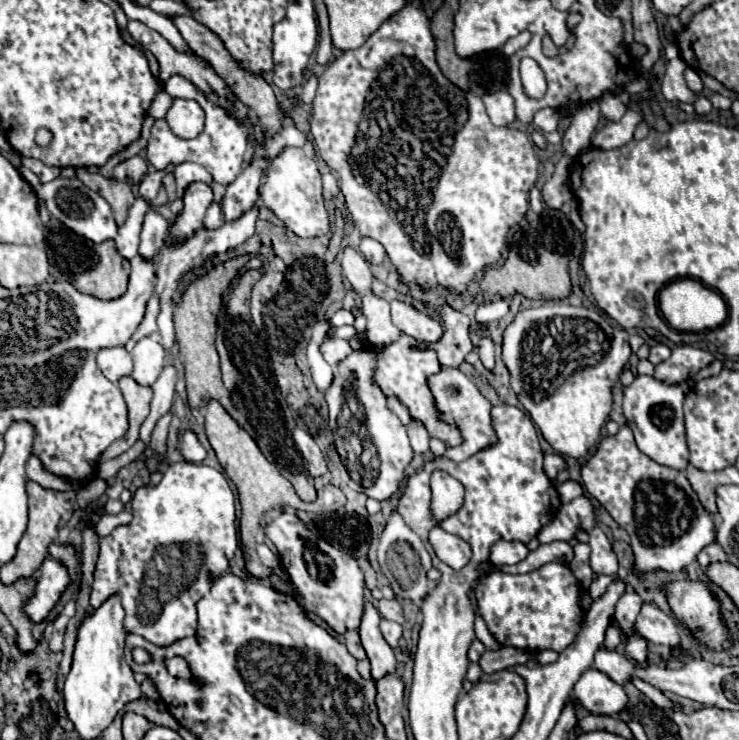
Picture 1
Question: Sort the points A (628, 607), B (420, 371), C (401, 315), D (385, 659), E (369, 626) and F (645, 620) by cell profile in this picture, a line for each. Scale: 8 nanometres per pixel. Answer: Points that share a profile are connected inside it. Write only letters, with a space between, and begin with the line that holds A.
A
B
C
D E
F

